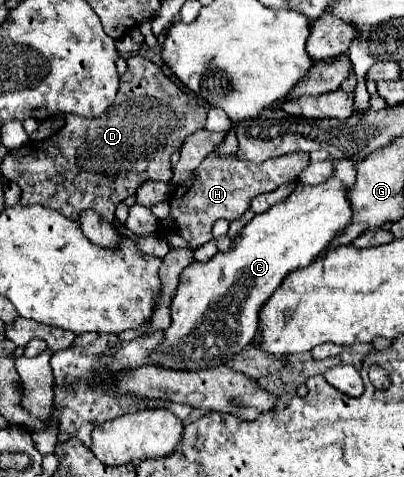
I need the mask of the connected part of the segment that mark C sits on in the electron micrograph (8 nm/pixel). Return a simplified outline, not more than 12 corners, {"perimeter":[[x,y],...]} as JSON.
{"perimeter":[[355,163],[185,267],[151,363],[223,365],[349,225]]}

